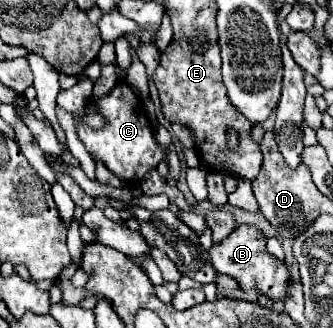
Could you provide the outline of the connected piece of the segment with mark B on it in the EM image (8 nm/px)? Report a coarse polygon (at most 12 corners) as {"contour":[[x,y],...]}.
{"contour":[[255,226],[213,244],[211,266],[285,300],[289,268],[267,252]]}

